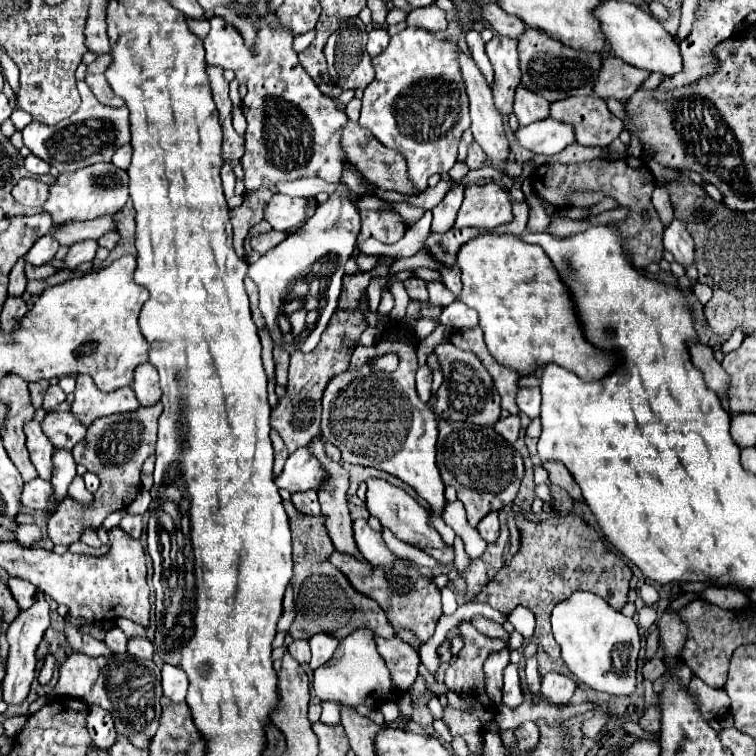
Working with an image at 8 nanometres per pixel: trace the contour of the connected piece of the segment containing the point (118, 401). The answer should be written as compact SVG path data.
M89 375L77 377L75 401L71 405L71 411L87 427L99 417L113 415L113 413L127 413L127 411L135 411L139 407L141 407L141 403L137 401L131 387L121 387L119 391L103 393L95 387L95 383Z

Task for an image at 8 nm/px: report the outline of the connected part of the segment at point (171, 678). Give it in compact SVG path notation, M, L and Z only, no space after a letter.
M163 665L163 695L171 701L183 701L187 695L187 675L173 665Z

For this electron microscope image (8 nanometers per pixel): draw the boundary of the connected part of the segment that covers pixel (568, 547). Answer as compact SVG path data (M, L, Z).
M555 509L555 513L545 521L535 523L519 519L517 527L521 531L519 551L513 555L509 565L501 567L495 577L489 579L487 587L481 589L475 601L485 601L505 615L515 609L515 603L531 609L537 619L535 641L551 659L559 659L561 651L553 641L549 623L553 607L575 591L591 591L595 595L601 595L611 607L621 611L627 603L631 569L627 567L627 563L623 565L623 559L617 553L609 551L597 531L575 513L561 517Z

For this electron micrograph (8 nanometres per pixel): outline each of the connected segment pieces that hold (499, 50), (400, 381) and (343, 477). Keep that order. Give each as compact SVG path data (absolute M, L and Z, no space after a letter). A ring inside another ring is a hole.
M493 35L493 39L487 43L487 55L493 65L493 99L501 115L513 113L513 99L515 89L521 83L521 71L519 71L519 59L517 59L517 41L501 35Z
M405 325L389 327L387 337L371 347L355 347L349 369L335 375L323 393L321 429L323 439L341 451L345 463L375 467L395 475L429 503L433 515L441 517L447 501L435 463L437 421L431 407L423 403L415 391L417 367L411 329ZM387 353L399 355L399 367L393 373L375 371L371 361Z
M315 439L309 449L315 453L315 457L323 463L323 467L329 471L329 477L319 489L319 503L321 503L321 515L325 517L325 529L339 553L347 553L359 561L363 561L363 555L355 547L355 537L351 531L351 515L347 511L347 487L349 487L349 473L339 465L333 463L323 449L323 441Z

